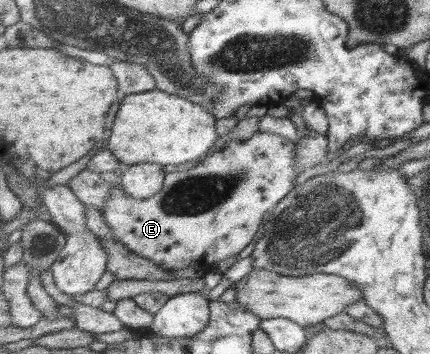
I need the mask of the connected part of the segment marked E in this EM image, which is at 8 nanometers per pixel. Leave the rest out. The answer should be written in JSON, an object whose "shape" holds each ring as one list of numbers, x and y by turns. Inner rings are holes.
{"shape":[[260,131,246,141,230,140,223,149,209,155,191,170,167,173,165,188,150,199,130,197,119,177,112,182,112,199,103,211,104,216,115,231,117,239,134,253,154,260,167,270,193,267,203,274,204,267,240,255,256,239,264,215,278,208,293,192,299,174,296,145,298,143,284,135]]}

